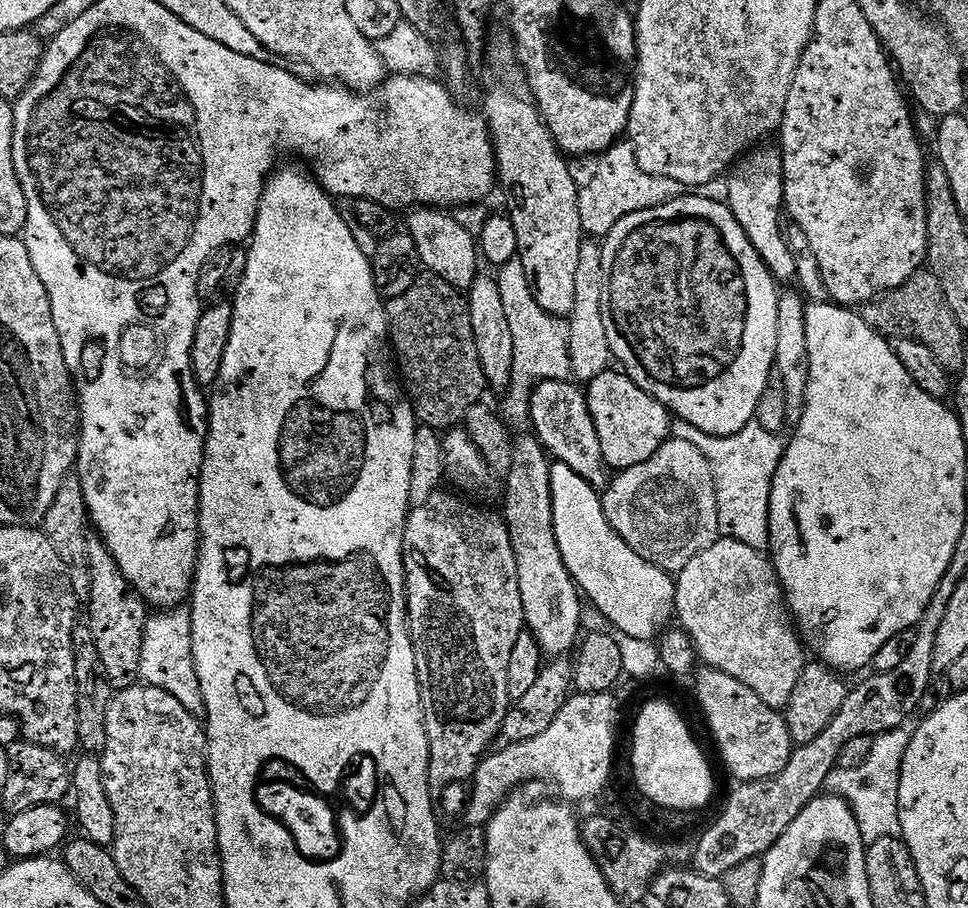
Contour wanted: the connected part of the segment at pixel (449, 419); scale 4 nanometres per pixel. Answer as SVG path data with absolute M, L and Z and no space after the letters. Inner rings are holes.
M421 274L417 276L414 286L406 290L406 294L387 301L386 307L390 347L398 361L402 387L412 402L417 421L437 430L448 430L453 426L463 425L468 411L485 399L486 381L482 362L478 358L478 342L474 342L474 326L470 326L468 301L462 295L461 289L450 286L437 276Z

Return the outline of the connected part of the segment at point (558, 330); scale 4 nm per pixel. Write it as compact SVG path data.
M519 258L499 269L498 290L502 290L506 319L510 321L510 331L514 333L514 374L512 385L506 389L505 396L508 397L504 400L503 415L513 425L527 425L532 411L532 393L553 380L568 380L572 376L568 326L561 317L552 316L538 306Z

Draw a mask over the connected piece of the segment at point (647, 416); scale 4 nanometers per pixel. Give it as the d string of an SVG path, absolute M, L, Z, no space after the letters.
M609 370L587 381L586 395L588 409L602 442L604 462L609 469L623 470L654 458L670 438L673 417L668 409L646 394L646 390L642 390L623 371Z

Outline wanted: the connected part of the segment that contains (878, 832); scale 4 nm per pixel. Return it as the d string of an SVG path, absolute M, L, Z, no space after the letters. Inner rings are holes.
M907 727L895 728L883 732L871 741L872 749L864 761L851 765L854 770L854 798L848 797L848 766L838 766L830 774L826 785L833 796L840 796L852 807L854 818L862 830L865 842L882 838L900 836L900 779L902 778L902 762L906 758L906 750L912 741L912 732Z

